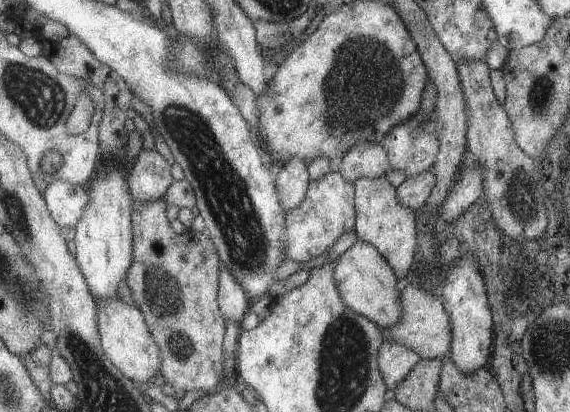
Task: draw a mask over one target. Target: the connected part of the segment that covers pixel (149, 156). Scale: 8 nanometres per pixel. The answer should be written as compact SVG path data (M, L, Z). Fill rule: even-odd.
M142 149L127 173L128 191L132 199L149 203L161 199L174 181L170 175L170 165L168 165L153 149Z

